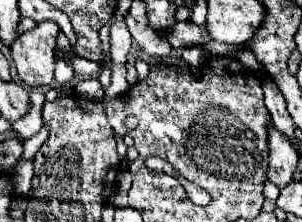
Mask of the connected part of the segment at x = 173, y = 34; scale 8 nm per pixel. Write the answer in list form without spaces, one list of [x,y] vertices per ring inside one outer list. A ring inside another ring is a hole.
[[[185,21],[185,23],[177,23],[167,33],[167,39],[169,39],[171,47],[179,49],[179,47],[187,47],[187,45],[199,45],[203,41],[203,35],[205,35],[205,27],[199,27],[193,21]]]

